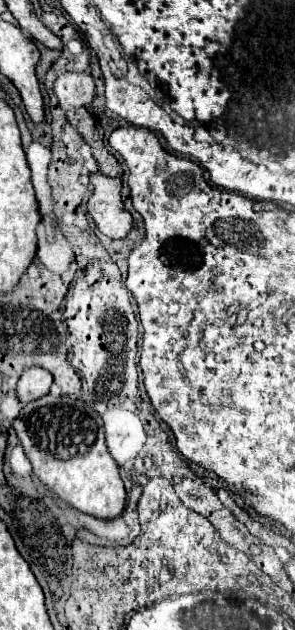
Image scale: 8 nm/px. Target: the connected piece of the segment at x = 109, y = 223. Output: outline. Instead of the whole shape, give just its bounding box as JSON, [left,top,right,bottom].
[86,172,132,238]

